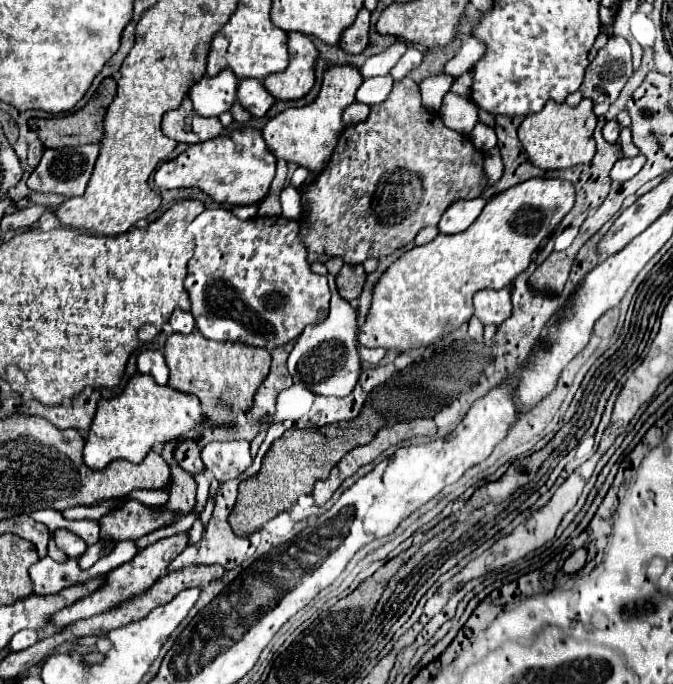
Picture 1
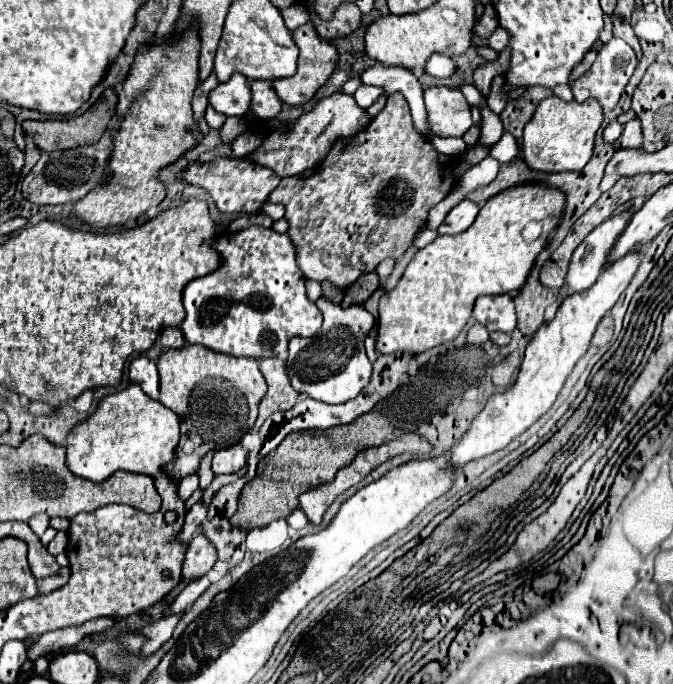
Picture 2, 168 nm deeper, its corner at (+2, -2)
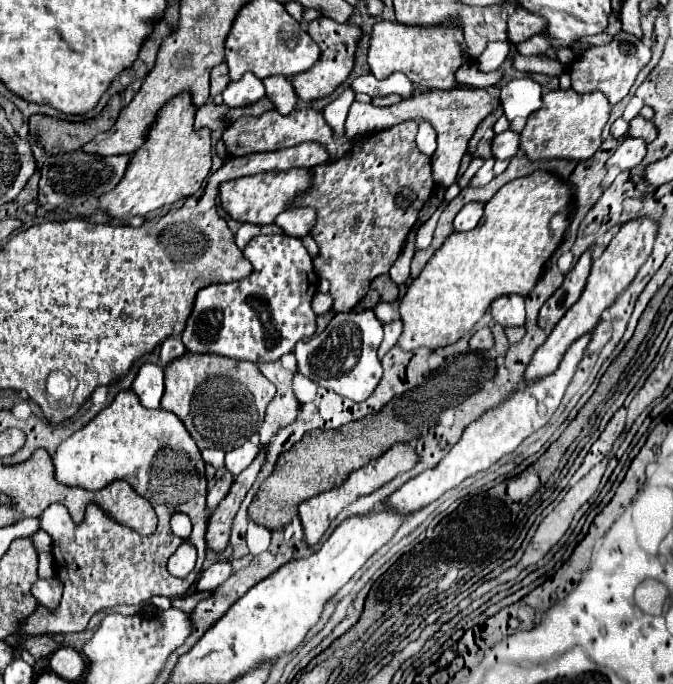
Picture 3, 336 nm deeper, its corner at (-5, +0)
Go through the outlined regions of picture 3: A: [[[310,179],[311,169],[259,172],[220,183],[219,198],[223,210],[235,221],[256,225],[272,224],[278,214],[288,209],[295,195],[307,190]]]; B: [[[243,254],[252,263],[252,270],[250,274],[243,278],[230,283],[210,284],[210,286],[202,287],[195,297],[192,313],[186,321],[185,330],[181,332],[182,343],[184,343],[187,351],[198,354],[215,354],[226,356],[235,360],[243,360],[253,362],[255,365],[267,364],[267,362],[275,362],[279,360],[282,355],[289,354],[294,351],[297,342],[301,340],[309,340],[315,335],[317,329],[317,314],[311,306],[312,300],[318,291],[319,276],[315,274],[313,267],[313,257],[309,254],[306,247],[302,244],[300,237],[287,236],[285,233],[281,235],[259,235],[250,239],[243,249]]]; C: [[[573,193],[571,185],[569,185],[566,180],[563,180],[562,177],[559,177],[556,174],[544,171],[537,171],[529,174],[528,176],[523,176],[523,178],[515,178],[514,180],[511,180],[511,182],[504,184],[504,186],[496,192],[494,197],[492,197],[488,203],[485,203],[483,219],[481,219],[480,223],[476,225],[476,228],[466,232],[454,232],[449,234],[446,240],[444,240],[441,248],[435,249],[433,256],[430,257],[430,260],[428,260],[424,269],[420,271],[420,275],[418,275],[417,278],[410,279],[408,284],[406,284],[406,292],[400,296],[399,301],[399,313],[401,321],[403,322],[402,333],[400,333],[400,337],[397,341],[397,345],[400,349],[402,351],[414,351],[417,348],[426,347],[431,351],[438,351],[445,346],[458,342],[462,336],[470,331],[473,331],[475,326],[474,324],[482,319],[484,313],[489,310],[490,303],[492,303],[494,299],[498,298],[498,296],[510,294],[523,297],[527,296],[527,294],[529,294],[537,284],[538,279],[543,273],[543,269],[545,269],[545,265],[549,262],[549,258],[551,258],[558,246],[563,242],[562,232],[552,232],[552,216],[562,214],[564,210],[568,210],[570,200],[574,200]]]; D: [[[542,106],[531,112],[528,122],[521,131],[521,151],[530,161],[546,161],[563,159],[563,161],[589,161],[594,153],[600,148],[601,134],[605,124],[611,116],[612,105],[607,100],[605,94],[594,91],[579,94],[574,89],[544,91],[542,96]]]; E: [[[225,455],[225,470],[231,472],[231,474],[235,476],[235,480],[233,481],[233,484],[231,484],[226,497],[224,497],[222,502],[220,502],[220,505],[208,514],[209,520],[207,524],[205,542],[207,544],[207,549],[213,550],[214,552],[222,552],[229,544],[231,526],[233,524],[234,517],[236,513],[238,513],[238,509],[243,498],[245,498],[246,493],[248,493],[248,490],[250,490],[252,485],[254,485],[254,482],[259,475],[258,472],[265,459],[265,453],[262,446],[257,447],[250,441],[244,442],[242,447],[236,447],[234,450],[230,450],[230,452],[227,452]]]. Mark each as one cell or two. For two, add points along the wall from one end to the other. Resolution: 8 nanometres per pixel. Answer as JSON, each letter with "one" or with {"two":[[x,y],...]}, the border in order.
{"A":"one","B":"one","C":"one","D":"one","E":{"two":[[262,449],[252,463],[235,477]]}}

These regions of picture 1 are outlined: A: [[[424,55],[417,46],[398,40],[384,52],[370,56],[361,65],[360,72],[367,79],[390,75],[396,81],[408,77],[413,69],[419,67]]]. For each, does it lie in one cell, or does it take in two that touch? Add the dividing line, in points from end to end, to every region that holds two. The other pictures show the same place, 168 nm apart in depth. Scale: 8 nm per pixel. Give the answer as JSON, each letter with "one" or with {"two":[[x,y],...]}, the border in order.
{"A":{"two":[[411,45],[390,69],[390,74]]}}

